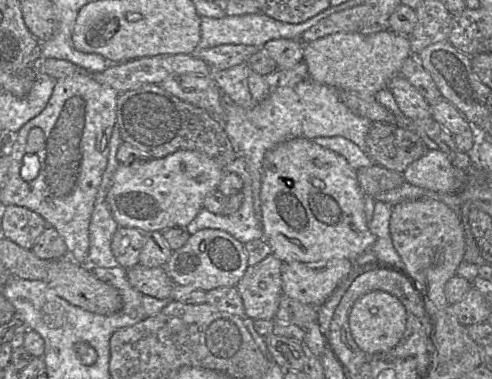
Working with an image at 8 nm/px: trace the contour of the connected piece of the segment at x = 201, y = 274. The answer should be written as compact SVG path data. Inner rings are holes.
M207 228L191 234L183 247L172 252L164 268L175 285L207 292L235 287L248 266L244 244L223 230Z

